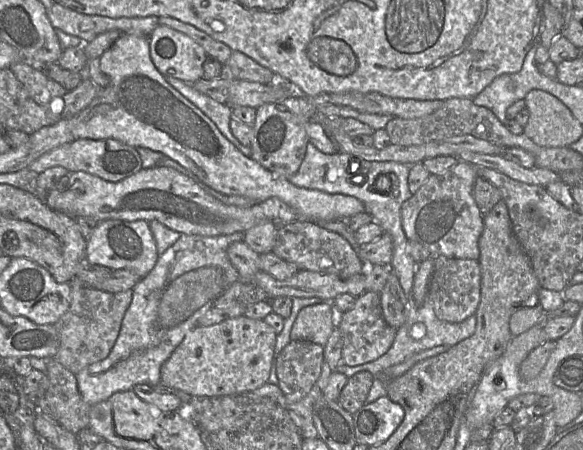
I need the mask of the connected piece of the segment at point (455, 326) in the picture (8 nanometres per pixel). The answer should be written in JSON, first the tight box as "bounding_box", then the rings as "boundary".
{"bounding_box":[334,291,476,378],"boundary":[[[412,291],[409,296],[409,313],[405,323],[397,329],[396,337],[389,350],[378,359],[357,366],[348,366],[340,363],[334,371],[343,373],[348,378],[360,371],[368,371],[374,376],[382,375],[382,372],[393,365],[402,363],[412,355],[431,349],[439,345],[453,346],[472,336],[476,329],[476,316],[473,314],[460,323],[450,323],[437,318],[432,301],[428,295],[422,305],[417,305],[413,299]]]}

